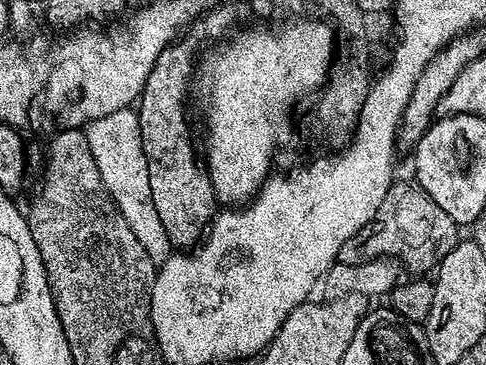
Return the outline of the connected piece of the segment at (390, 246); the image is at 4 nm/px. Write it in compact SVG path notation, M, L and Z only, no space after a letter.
M395 181L390 186L388 197L384 197L384 201L380 201L380 209L376 209L376 217L370 222L370 226L360 229L358 234L352 236L340 249L338 258L341 262L356 265L368 259L393 257L405 270L407 267L410 273L430 273L437 268L441 259L448 257L448 253L460 241L459 224L454 223L452 217L448 217L448 213L444 213L444 209L440 209L440 205L436 205L436 201L432 201L432 197L428 197L426 190L417 181L409 182Z

